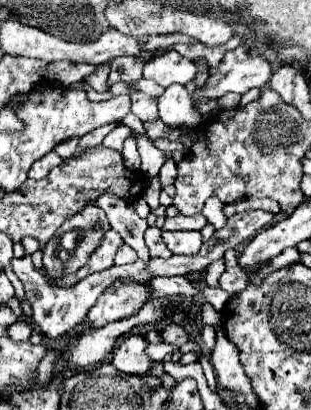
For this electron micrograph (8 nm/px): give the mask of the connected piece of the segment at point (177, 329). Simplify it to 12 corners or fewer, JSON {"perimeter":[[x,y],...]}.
{"perimeter":[[177,324],[161,332],[163,342],[181,348],[189,334]]}

